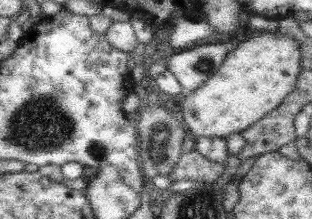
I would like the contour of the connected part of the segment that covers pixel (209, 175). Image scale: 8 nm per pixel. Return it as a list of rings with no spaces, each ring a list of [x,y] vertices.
[[[195,148],[182,154],[182,158],[175,165],[169,175],[174,181],[194,180],[202,183],[217,182],[225,172],[225,162],[212,162],[205,158]]]

